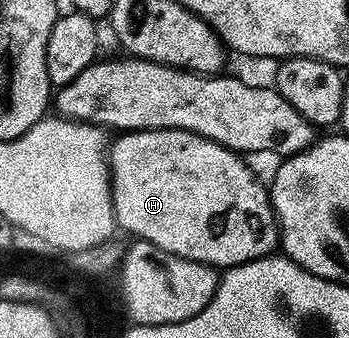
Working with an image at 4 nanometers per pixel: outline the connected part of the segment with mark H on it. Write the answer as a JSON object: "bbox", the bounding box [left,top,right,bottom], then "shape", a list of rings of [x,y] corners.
{"bbox":[107,128,278,270],"shape":[[[149,128],[142,132],[125,131],[116,141],[111,141],[110,151],[107,153],[110,169],[110,183],[112,186],[112,210],[116,214],[117,225],[121,229],[129,228],[133,237],[146,240],[150,244],[156,244],[164,252],[175,256],[181,256],[187,260],[193,260],[199,264],[209,265],[217,270],[227,270],[235,264],[245,264],[251,260],[259,260],[261,256],[275,253],[278,248],[278,225],[276,215],[272,209],[270,192],[256,181],[256,176],[243,164],[241,157],[229,148],[223,148],[197,132],[187,132],[181,128]]]}

